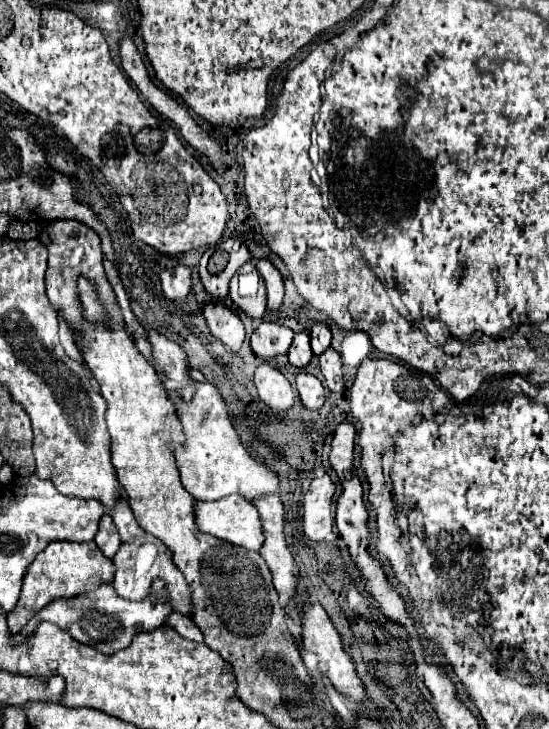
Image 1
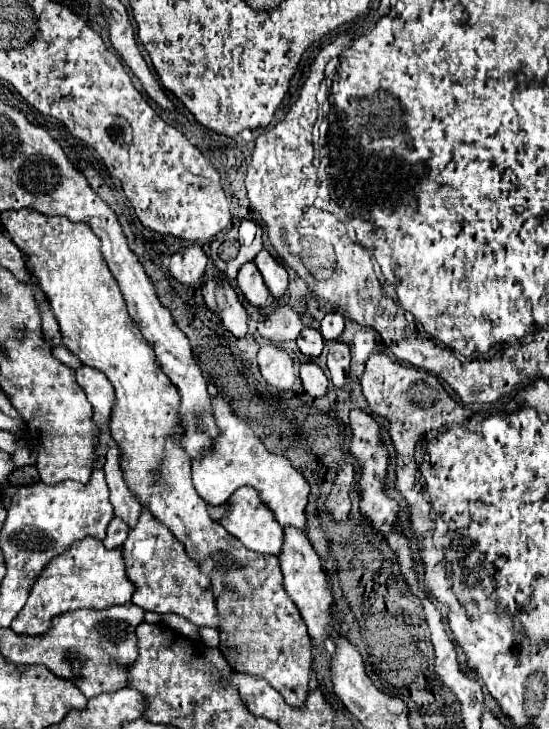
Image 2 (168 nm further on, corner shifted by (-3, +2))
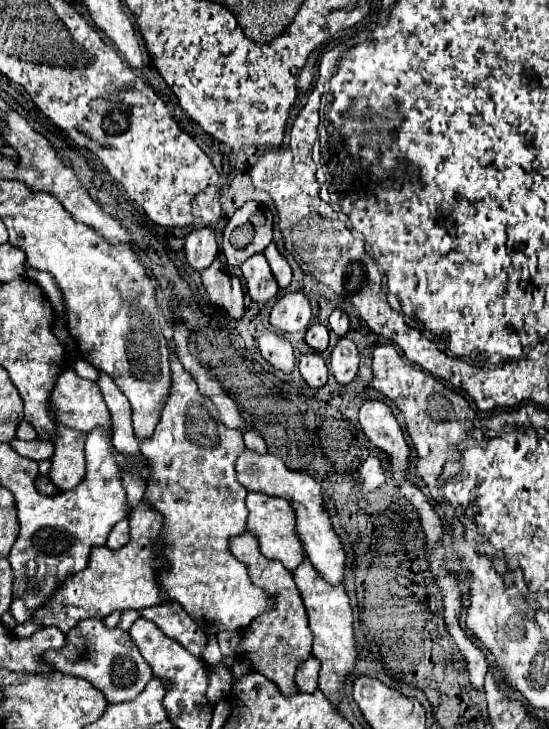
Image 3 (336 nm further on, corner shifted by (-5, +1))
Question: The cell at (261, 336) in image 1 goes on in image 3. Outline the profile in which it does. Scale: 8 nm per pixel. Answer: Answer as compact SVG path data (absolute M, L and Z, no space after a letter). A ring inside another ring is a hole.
M287 292L283 294L269 316L269 322L279 332L291 334L291 332L305 332L309 328L311 320L311 306L303 292Z

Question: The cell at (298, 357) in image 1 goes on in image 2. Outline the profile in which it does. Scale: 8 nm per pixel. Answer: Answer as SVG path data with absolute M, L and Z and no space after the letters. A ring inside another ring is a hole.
M303 329L299 339L297 339L297 345L299 345L303 355L319 357L323 351L323 337L317 329Z

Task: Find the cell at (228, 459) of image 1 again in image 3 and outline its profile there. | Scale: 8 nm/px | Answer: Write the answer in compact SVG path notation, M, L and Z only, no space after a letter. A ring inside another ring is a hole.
M247 446L239 454L235 462L235 472L237 480L247 488L247 490L257 490L269 496L279 496L285 498L293 510L295 510L295 534L299 536L303 550L307 552L309 562L323 574L323 578L331 584L341 584L343 582L343 562L345 562L345 552L341 546L341 540L331 528L329 514L323 508L323 494L321 486L307 476L305 472L289 470L277 456L273 454L257 454L255 450L249 450Z

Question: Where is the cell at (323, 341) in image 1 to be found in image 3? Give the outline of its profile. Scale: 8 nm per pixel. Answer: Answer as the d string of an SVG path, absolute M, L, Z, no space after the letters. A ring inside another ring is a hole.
M333 310L331 316L329 316L329 324L331 324L331 330L341 338L347 334L349 330L349 318L347 318L347 312L343 310Z

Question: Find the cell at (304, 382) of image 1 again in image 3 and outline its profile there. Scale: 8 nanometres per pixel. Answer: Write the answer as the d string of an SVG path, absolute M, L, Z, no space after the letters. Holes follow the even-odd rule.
M301 354L299 356L299 372L309 388L323 388L327 382L327 366L319 354Z

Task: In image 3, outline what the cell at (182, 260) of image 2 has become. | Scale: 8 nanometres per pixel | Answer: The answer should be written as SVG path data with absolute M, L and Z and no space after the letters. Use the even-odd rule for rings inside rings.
M211 228L195 230L185 240L185 258L195 272L203 272L217 256L217 240Z

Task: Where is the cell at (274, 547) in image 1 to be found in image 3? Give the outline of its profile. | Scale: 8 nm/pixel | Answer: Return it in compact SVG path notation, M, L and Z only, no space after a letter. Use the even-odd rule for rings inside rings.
M303 560L291 574L293 574L295 586L301 592L301 598L309 616L309 628L313 632L313 656L321 662L319 690L337 706L339 690L343 688L345 676L353 670L355 658L357 658L349 598L341 584L333 586L325 582L325 578L315 570L315 566L309 560Z

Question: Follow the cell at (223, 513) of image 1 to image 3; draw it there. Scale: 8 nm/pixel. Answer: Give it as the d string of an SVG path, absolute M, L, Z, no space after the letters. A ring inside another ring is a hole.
M249 492L247 494L247 510L249 510L249 516L247 516L245 532L259 538L261 554L269 560L279 560L287 570L293 570L295 566L299 566L299 562L303 562L303 558L305 558L305 552L301 548L299 538L295 536L293 508L283 498L267 496L263 492Z

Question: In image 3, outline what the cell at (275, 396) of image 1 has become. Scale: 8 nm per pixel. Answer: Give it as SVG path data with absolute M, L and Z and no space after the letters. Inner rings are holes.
M263 332L259 336L261 356L283 374L291 374L295 368L295 354L289 340L277 332Z

